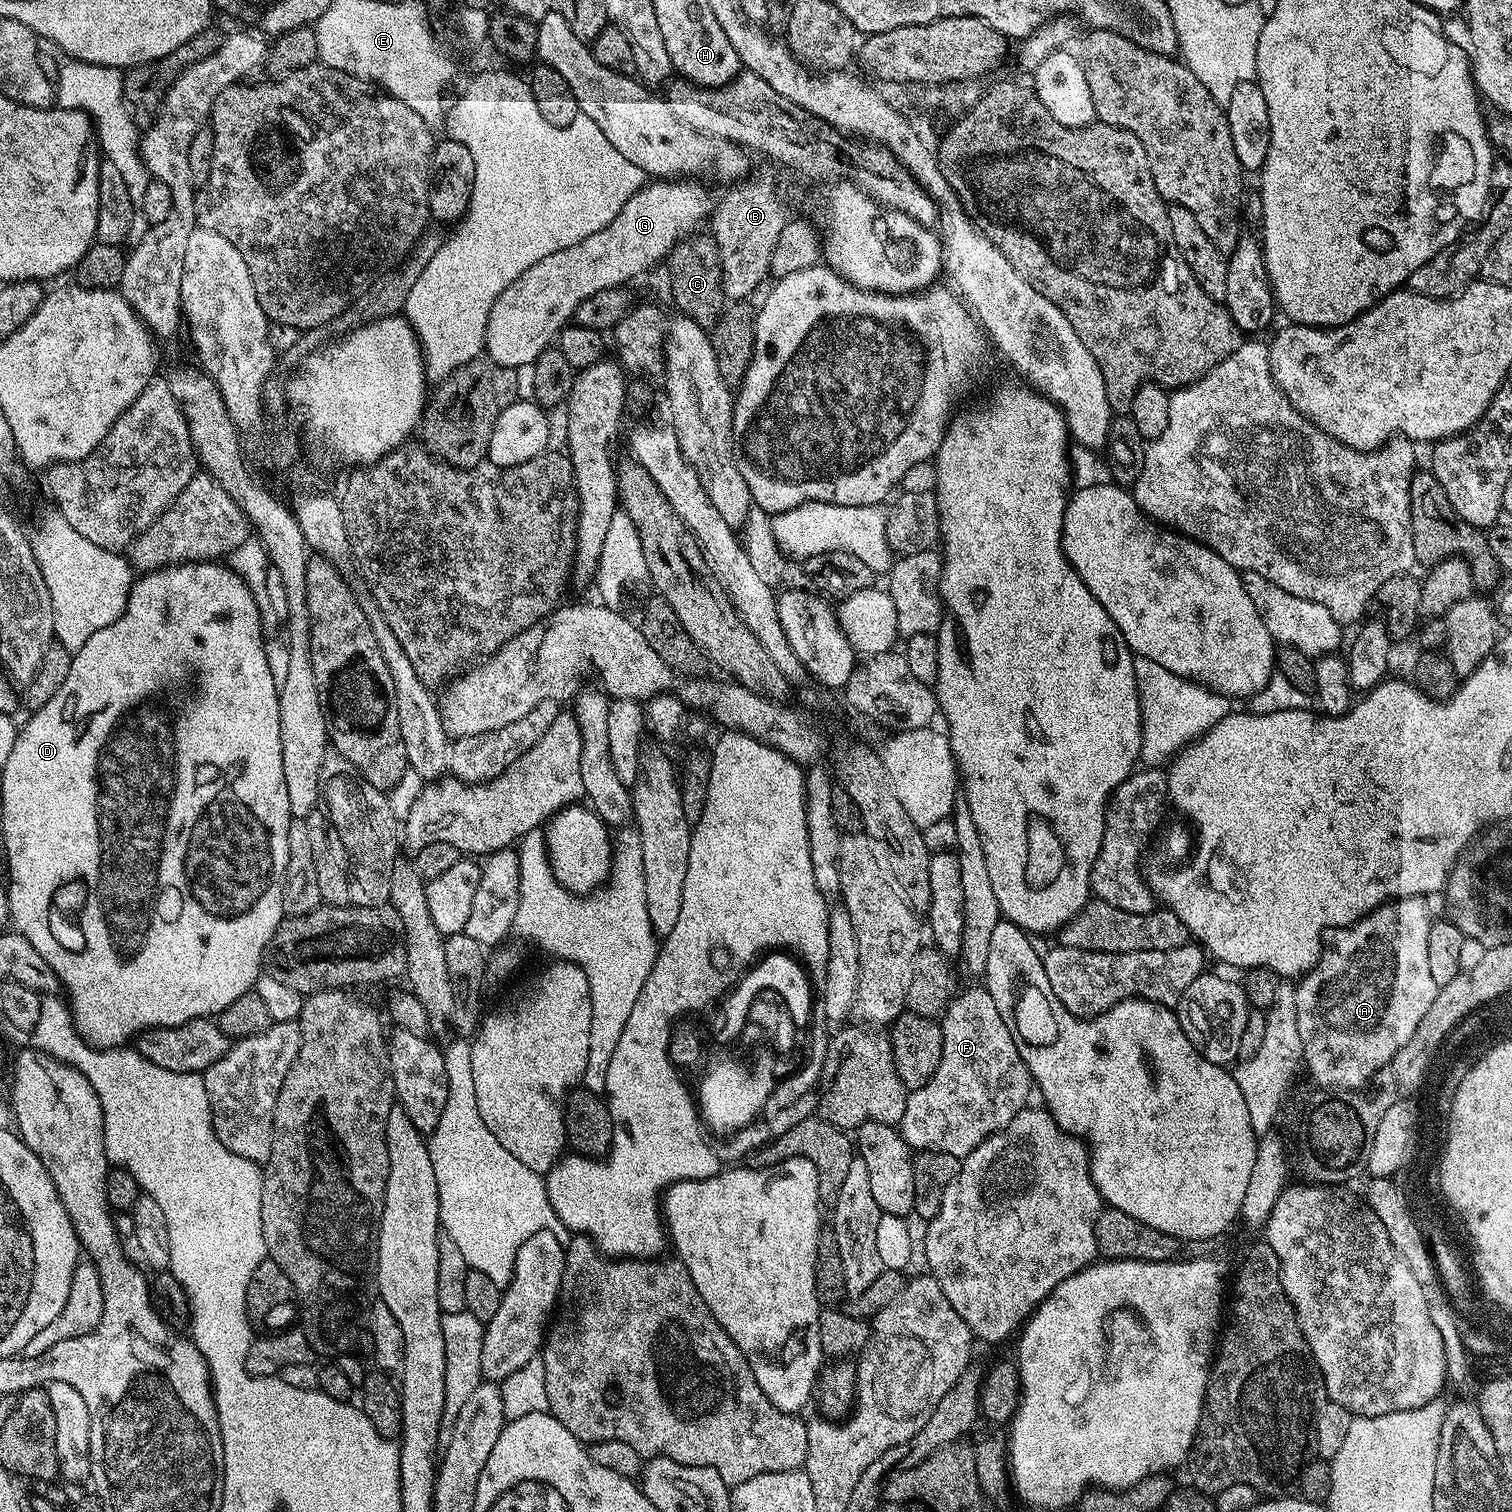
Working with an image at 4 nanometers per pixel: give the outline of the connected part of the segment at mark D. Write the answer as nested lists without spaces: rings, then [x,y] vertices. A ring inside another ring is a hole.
[[[189,562],[184,565],[157,568],[155,572],[143,573],[146,579],[152,580],[152,684],[148,684],[148,688],[152,688],[152,696],[132,696],[132,620],[136,620],[136,612],[132,612],[130,602],[113,624],[90,634],[90,638],[86,638],[86,642],[73,655],[70,674],[66,682],[62,684],[62,688],[42,708],[35,709],[31,713],[32,717],[29,718],[28,725],[19,729],[12,751],[2,761],[2,768],[4,768],[2,772],[2,820],[6,832],[9,880],[6,903],[14,920],[16,916],[15,927],[30,942],[30,946],[34,946],[34,950],[38,950],[38,954],[46,958],[46,962],[59,977],[63,991],[65,993],[68,991],[66,1000],[72,1009],[72,1021],[76,1024],[76,1031],[87,1044],[97,1050],[127,1045],[129,1043],[127,1040],[131,1036],[132,1039],[139,1037],[141,1032],[154,1028],[169,1028],[182,1022],[211,1017],[213,1014],[218,1014],[230,1002],[234,1002],[234,998],[253,991],[257,978],[262,974],[262,965],[266,960],[268,946],[272,943],[272,936],[276,933],[280,921],[286,916],[284,875],[290,858],[288,827],[294,823],[294,817],[291,812],[290,798],[287,797],[286,779],[283,773],[282,739],[279,734],[280,689],[274,682],[274,675],[270,672],[270,665],[266,658],[264,649],[266,637],[261,628],[262,608],[256,605],[257,593],[248,588],[247,582],[234,569],[220,564],[223,563]],[[116,696],[132,696],[132,724],[108,724],[108,708],[112,708],[112,704],[120,704]]]

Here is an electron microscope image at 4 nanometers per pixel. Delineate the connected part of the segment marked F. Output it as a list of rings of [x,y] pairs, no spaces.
[[[987,987],[970,988],[966,992],[953,995],[948,1002],[948,1007],[944,1009],[939,1017],[938,1023],[942,1030],[942,1062],[938,1062],[938,1070],[934,1070],[934,1078],[930,1078],[930,1082],[926,1082],[926,1086],[921,1088],[913,1088],[909,1091],[908,1101],[906,1102],[906,1114],[902,1114],[898,1131],[908,1144],[909,1148],[922,1152],[941,1152],[942,1154],[954,1154],[961,1158],[969,1156],[978,1145],[986,1138],[990,1138],[998,1130],[1002,1130],[1006,1126],[1010,1126],[1012,1119],[1018,1115],[1028,1103],[1028,1095],[1034,1087],[1034,1081],[1030,1070],[1026,1066],[1026,1062],[1022,1062],[1022,1054],[1018,1054],[1018,1046],[1014,1042],[1014,1038],[1010,1034],[1010,1030],[1006,1026],[1006,1022],[1002,1022],[1002,1014],[998,1014],[998,1006],[994,1006],[994,998],[990,998]]]

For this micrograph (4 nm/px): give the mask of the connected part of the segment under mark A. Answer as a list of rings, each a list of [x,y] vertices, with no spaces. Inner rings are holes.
[[[1403,896],[1401,900],[1390,900],[1386,904],[1380,904],[1372,912],[1366,913],[1360,920],[1346,925],[1344,928],[1331,929],[1323,937],[1320,945],[1320,956],[1316,959],[1316,964],[1311,970],[1299,977],[1296,989],[1296,1009],[1298,1010],[1298,1038],[1302,1042],[1303,1067],[1308,1067],[1308,1072],[1312,1075],[1312,1080],[1316,1084],[1321,1084],[1324,1090],[1360,1090],[1364,1083],[1371,1081],[1381,1068],[1388,1065],[1390,1058],[1406,1046],[1418,1028],[1418,1022],[1422,1022],[1422,1014],[1430,1010],[1430,1002],[1434,1002],[1438,986],[1434,982],[1434,977],[1430,975],[1430,966],[1426,963],[1426,934],[1430,932],[1434,916],[1428,913],[1429,901],[1423,896]]]

